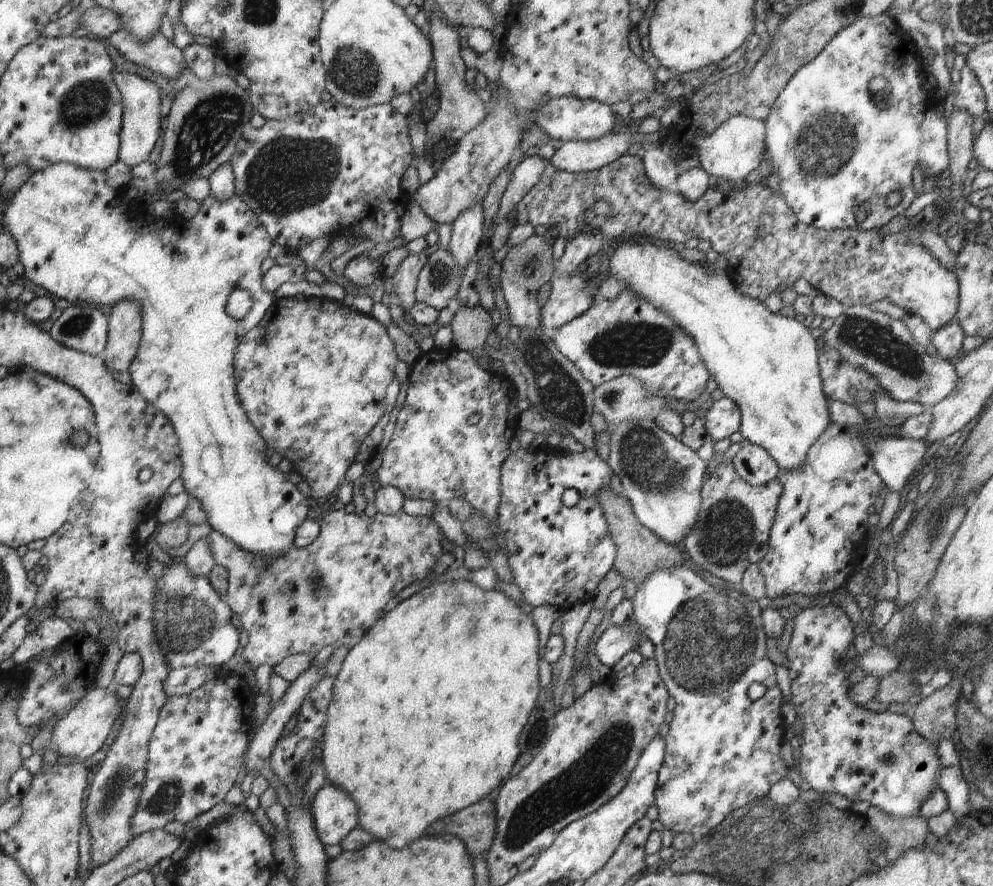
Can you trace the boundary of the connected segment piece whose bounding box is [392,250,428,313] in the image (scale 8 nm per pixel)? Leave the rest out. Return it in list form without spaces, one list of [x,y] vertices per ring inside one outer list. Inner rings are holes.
[[[424,250],[417,255],[409,255],[392,276],[394,301],[402,307],[405,313],[416,304],[417,276],[428,260],[426,253],[427,250]]]

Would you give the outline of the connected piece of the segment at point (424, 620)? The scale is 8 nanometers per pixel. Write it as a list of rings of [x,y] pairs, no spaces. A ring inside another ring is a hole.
[[[447,581],[443,583],[434,582],[432,585],[428,585],[424,589],[420,590],[413,594],[411,597],[400,602],[393,610],[388,612],[384,617],[380,617],[372,626],[371,629],[362,637],[362,640],[359,640],[359,643],[356,646],[353,646],[349,651],[347,656],[345,657],[341,669],[337,676],[335,676],[335,681],[333,682],[332,689],[332,702],[329,704],[327,708],[327,724],[325,726],[325,732],[323,734],[323,741],[321,742],[321,750],[323,752],[323,756],[321,757],[322,762],[325,766],[325,770],[327,773],[326,778],[327,782],[336,785],[338,788],[345,790],[351,797],[352,800],[356,803],[358,807],[358,822],[359,826],[362,826],[366,832],[370,832],[372,836],[376,836],[378,840],[382,840],[382,842],[386,842],[390,848],[404,848],[406,844],[410,844],[412,840],[416,840],[416,838],[420,838],[422,834],[424,834],[424,830],[434,822],[434,820],[440,820],[442,816],[448,816],[448,814],[454,814],[454,812],[458,812],[471,804],[474,804],[476,801],[482,800],[484,797],[488,797],[490,792],[494,790],[494,788],[500,788],[502,783],[512,775],[512,767],[515,766],[516,760],[518,760],[518,756],[520,756],[520,752],[518,752],[518,738],[520,738],[520,734],[522,734],[522,730],[524,730],[524,726],[526,726],[530,713],[534,710],[534,707],[537,703],[537,698],[539,695],[540,685],[539,685],[539,674],[538,674],[538,629],[534,625],[534,621],[532,620],[531,615],[527,615],[524,613],[520,606],[512,597],[504,595],[500,591],[485,591],[482,590],[479,586],[476,586],[472,581]],[[466,612],[488,612],[488,616],[486,614],[480,614],[480,616],[476,616],[478,618],[478,622],[482,624],[480,626],[480,630],[478,632],[472,632],[472,630],[468,630],[466,626],[468,626],[468,618],[470,618],[470,614],[466,614]]]

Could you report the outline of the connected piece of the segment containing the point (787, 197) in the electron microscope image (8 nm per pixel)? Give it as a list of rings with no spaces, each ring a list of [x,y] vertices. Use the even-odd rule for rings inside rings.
[[[886,13],[879,14],[873,17],[862,17],[856,19],[852,24],[841,28],[823,48],[823,51],[811,60],[808,64],[801,66],[786,83],[782,92],[775,100],[771,108],[768,118],[765,120],[766,138],[765,138],[765,154],[769,157],[774,168],[778,170],[780,177],[779,193],[784,197],[784,200],[790,205],[794,211],[796,218],[804,224],[812,225],[813,227],[826,230],[849,229],[850,227],[858,228],[863,231],[872,229],[881,229],[887,222],[890,222],[895,216],[904,214],[909,209],[909,206],[918,196],[912,186],[912,170],[918,166],[922,166],[924,174],[940,175],[946,168],[949,167],[949,150],[947,143],[947,122],[946,118],[942,117],[938,105],[939,95],[936,92],[926,93],[921,86],[930,75],[924,68],[922,62],[920,48],[918,48],[910,39],[911,36],[900,28],[899,24]],[[872,78],[885,78],[887,85],[886,90],[877,91],[874,93],[870,90],[870,80]],[[892,192],[901,194],[901,203],[894,207],[886,206],[886,199]]]

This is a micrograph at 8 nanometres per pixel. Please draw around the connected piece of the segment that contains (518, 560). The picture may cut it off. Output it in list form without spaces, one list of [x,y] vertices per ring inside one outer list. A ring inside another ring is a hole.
[[[520,447],[516,452],[509,453],[506,460],[501,464],[501,501],[497,508],[495,526],[497,532],[503,536],[505,554],[508,557],[508,566],[515,578],[515,584],[520,588],[523,599],[530,606],[559,606],[562,610],[568,610],[576,603],[585,603],[594,598],[594,590],[600,584],[600,580],[606,576],[606,572],[613,568],[617,550],[612,537],[608,534],[608,523],[606,522],[602,507],[597,497],[602,489],[610,489],[610,478],[614,474],[608,462],[602,460],[595,449],[586,449],[583,452],[567,453],[558,448],[538,447],[533,449],[523,449]],[[566,488],[574,488],[579,492],[579,500],[573,507],[568,507],[562,503],[562,493]]]

